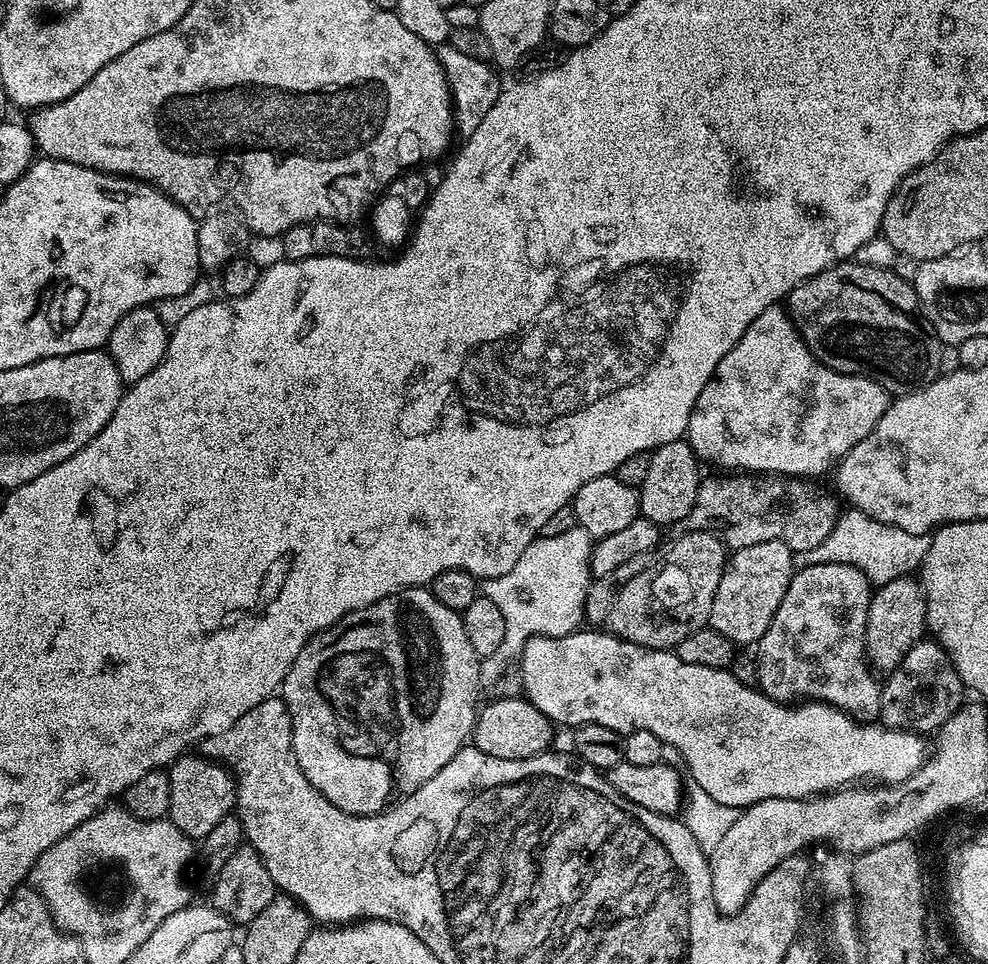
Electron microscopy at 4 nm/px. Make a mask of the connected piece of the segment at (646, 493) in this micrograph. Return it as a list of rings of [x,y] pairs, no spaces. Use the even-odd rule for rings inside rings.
[[[684,438],[666,442],[661,448],[653,448],[648,461],[650,470],[646,473],[646,482],[642,482],[638,489],[640,516],[661,526],[679,525],[686,518],[686,514],[690,514],[696,501],[702,483],[701,461]]]

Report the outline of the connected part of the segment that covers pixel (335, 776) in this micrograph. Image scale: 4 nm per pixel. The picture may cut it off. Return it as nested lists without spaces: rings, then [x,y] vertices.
[[[427,587],[405,588],[404,591],[387,596],[367,608],[351,612],[339,626],[321,632],[317,639],[305,646],[302,654],[298,654],[298,658],[290,666],[282,685],[282,699],[292,723],[292,749],[300,772],[310,782],[310,786],[318,790],[318,794],[334,802],[334,806],[338,806],[338,810],[346,814],[375,816],[383,812],[393,803],[392,791],[395,788],[400,794],[407,794],[422,787],[426,782],[430,782],[430,778],[434,778],[434,774],[438,774],[438,770],[442,770],[442,766],[450,762],[450,758],[454,758],[454,754],[458,754],[460,748],[469,743],[472,728],[476,724],[478,705],[481,703],[480,668],[482,672],[481,657],[474,654],[470,638],[466,638],[463,615],[450,610],[450,606],[442,606],[442,602],[438,602],[438,598],[434,598],[434,594]]]

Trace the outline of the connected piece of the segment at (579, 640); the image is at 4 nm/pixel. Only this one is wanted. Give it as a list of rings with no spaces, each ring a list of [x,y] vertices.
[[[577,630],[568,636],[536,636],[529,640],[524,646],[523,652],[518,657],[520,664],[520,684],[524,687],[523,695],[542,714],[546,714],[548,719],[560,724],[572,724],[579,726],[581,724],[597,724],[606,726],[610,730],[621,734],[627,734],[634,730],[650,730],[669,749],[672,748],[688,763],[688,768],[692,771],[690,776],[691,783],[702,786],[714,802],[722,806],[730,806],[737,810],[749,808],[752,804],[762,802],[766,798],[790,798],[791,800],[806,800],[821,794],[837,791],[841,788],[847,788],[855,785],[857,782],[864,782],[869,776],[869,781],[879,782],[884,786],[901,784],[903,780],[908,780],[914,773],[921,768],[926,762],[926,748],[919,735],[915,732],[898,732],[894,728],[886,728],[879,723],[862,724],[847,716],[844,712],[830,707],[829,704],[819,702],[796,702],[789,706],[787,703],[772,700],[765,696],[763,692],[756,688],[747,688],[738,678],[732,676],[731,671],[722,668],[711,668],[710,666],[694,666],[682,662],[682,658],[676,656],[675,651],[661,650],[659,648],[643,648],[637,644],[631,644],[625,640],[620,640],[616,636],[609,634],[604,630],[588,630],[584,632]]]

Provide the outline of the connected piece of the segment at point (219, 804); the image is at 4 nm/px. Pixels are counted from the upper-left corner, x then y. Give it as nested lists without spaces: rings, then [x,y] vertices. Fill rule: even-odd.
[[[200,754],[192,755],[181,756],[167,769],[170,782],[170,806],[167,819],[171,820],[174,826],[178,826],[178,830],[182,830],[182,834],[186,834],[193,842],[200,842],[203,841],[206,834],[210,834],[210,830],[214,830],[214,826],[218,826],[218,822],[222,822],[222,818],[229,816],[235,809],[236,778],[225,765],[215,760],[209,760]]]

